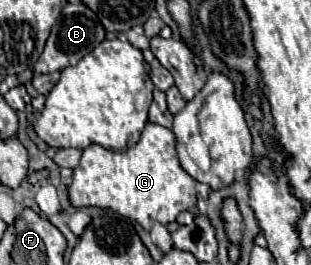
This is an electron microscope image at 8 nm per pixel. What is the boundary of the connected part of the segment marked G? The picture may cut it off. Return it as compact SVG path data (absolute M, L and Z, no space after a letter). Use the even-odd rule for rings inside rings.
M146 123L140 141L126 151L108 151L90 145L82 151L82 159L72 175L68 199L74 207L112 209L114 213L138 221L146 231L158 221L172 223L178 213L196 205L196 181L180 167L174 149L174 133L166 127Z

